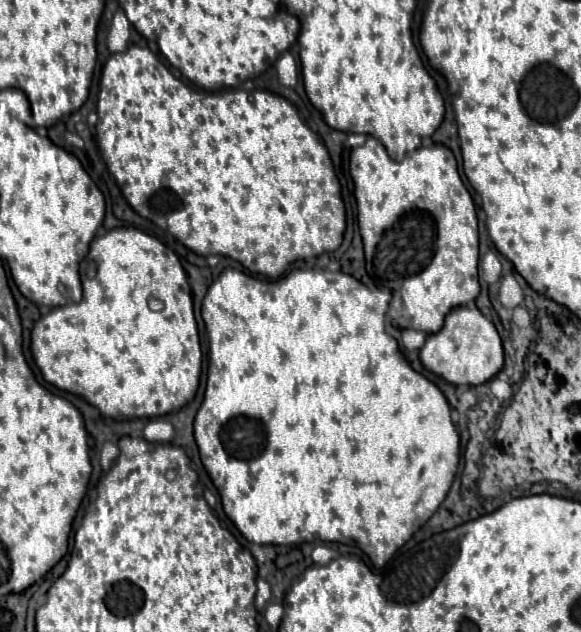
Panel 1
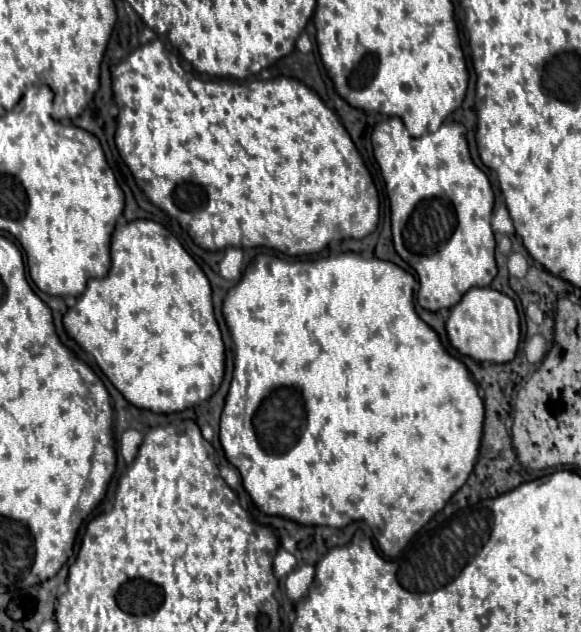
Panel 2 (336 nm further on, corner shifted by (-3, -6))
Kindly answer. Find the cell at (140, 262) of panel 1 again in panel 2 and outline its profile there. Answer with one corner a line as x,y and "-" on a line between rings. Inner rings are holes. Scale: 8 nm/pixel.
134,220
116,226
112,234
112,268
108,276
90,280
74,308
64,316
66,332
94,356
108,380
128,402
160,414
180,412
208,400
224,378
224,342
214,318
212,288
178,238
154,220

